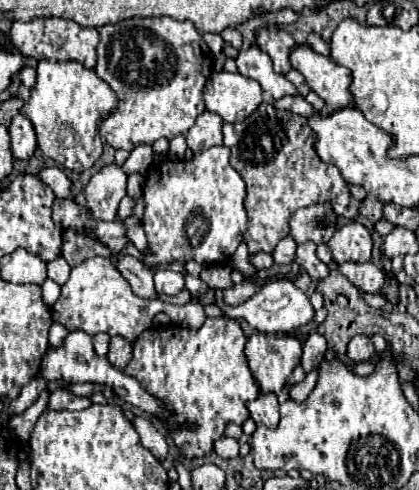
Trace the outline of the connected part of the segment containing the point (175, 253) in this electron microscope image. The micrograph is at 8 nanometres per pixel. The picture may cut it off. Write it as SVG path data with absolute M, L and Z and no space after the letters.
M210 147L206 151L196 151L190 161L160 161L148 169L146 185L144 185L144 217L142 225L148 237L148 245L152 249L152 255L146 257L146 265L154 267L158 263L186 263L190 259L196 259L200 265L224 265L232 259L236 247L242 243L242 235L248 227L248 215L246 215L246 185L238 171L228 163L230 149Z

